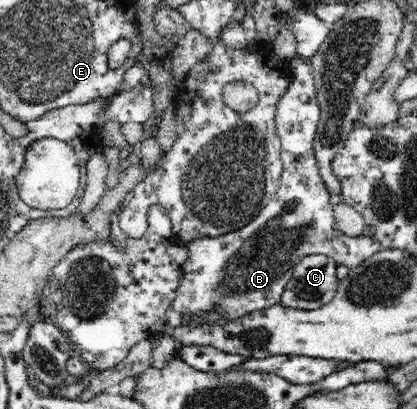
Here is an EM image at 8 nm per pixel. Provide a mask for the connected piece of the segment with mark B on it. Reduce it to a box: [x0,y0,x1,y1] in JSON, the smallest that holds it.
[171,53,383,327]

